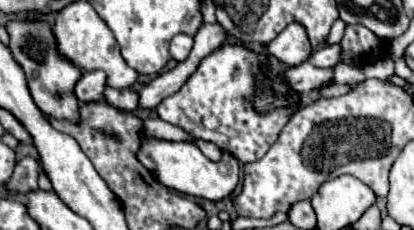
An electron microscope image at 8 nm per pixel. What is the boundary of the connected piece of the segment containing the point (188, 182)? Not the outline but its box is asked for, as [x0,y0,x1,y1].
[137,138,239,202]

